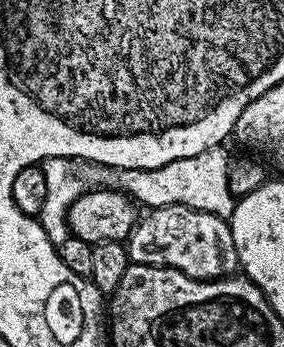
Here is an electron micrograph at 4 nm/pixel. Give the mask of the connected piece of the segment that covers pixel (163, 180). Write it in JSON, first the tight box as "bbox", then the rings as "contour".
{"bbox":[39,146,235,247],"contour":[[[223,146],[211,147],[194,157],[180,158],[168,162],[158,169],[136,170],[128,168],[103,167],[100,164],[83,164],[80,169],[77,160],[70,158],[46,158],[40,164],[46,177],[45,204],[39,213],[40,224],[52,244],[59,247],[70,237],[67,216],[70,205],[84,192],[98,187],[120,190],[132,197],[145,208],[165,207],[166,205],[186,205],[200,212],[214,213],[229,220],[235,207],[235,196],[229,189],[230,155]]]}

